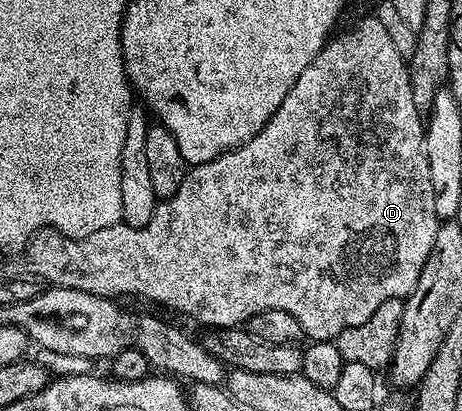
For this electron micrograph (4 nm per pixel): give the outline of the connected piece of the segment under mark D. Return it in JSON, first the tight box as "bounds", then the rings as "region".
{"bounds":[23,19,439,341],"region":[[[377,19],[361,20],[351,31],[339,36],[334,35],[326,41],[317,56],[299,74],[295,86],[283,98],[279,110],[271,114],[267,126],[255,134],[243,146],[225,152],[211,162],[194,164],[186,171],[179,190],[169,200],[158,203],[151,214],[151,222],[142,228],[132,228],[124,222],[107,226],[107,230],[95,230],[82,240],[72,240],[53,228],[40,228],[25,246],[23,259],[24,271],[28,275],[55,288],[83,290],[87,294],[121,298],[126,292],[129,296],[146,296],[165,308],[174,308],[201,324],[214,328],[236,328],[248,325],[253,315],[265,310],[285,310],[298,319],[302,333],[310,341],[336,341],[343,330],[367,322],[379,306],[388,300],[405,300],[415,290],[420,271],[435,246],[439,218],[435,214],[435,190],[431,186],[431,166],[427,166],[425,153],[425,125],[423,114],[411,98],[411,78],[406,57],[395,50],[390,35]]]}

